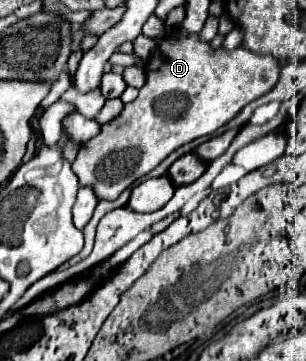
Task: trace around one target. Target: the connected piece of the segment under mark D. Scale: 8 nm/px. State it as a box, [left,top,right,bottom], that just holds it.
[73,30,281,200]

